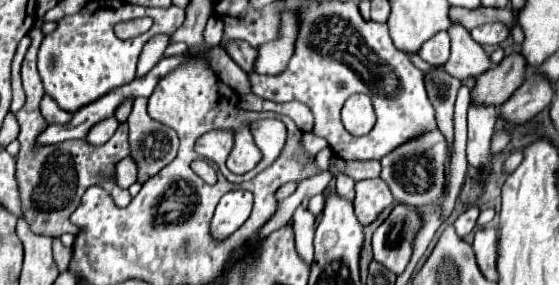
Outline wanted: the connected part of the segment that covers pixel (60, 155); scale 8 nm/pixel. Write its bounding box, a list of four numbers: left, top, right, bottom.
[16,28,132,238]

